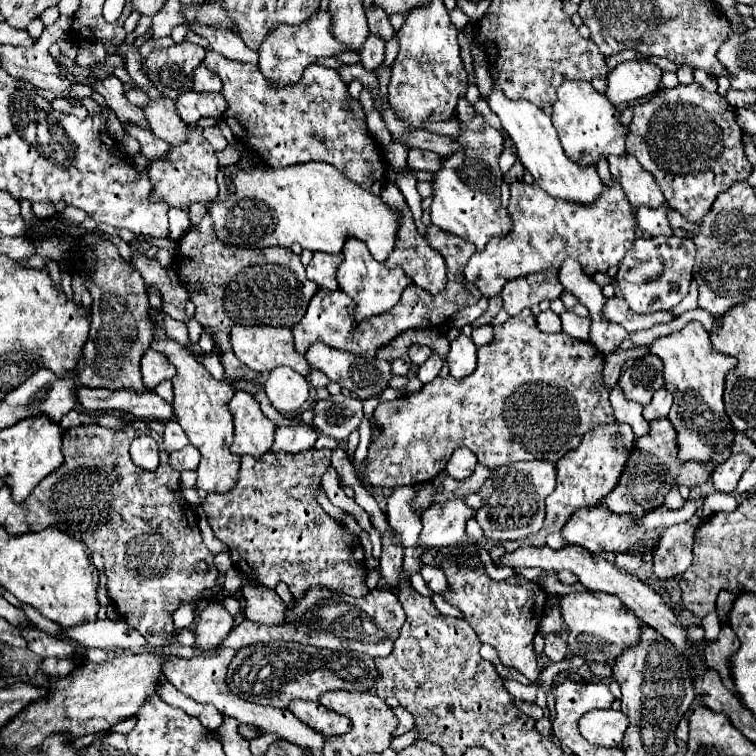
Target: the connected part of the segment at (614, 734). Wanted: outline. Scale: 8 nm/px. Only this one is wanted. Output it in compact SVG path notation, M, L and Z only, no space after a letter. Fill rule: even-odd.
M594 709L580 717L578 729L582 737L592 745L618 747L628 727L628 717L622 711Z

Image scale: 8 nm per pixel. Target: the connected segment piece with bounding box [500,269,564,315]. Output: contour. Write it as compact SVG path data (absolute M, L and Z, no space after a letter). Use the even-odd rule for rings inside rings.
M558 269L532 273L508 282L502 289L504 309L510 315L520 313L524 307L534 307L544 299L556 299L564 289L556 279Z

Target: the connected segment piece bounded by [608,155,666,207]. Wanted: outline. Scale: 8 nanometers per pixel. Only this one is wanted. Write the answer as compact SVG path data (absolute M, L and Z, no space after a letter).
M608 155L610 173L620 179L620 185L632 207L660 207L666 203L654 177L644 171L634 155Z

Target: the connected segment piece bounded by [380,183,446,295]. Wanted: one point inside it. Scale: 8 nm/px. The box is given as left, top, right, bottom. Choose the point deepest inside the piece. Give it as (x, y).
(425, 266)

